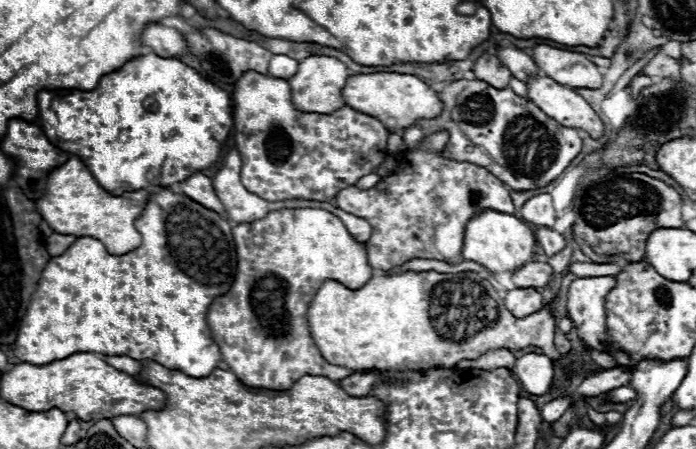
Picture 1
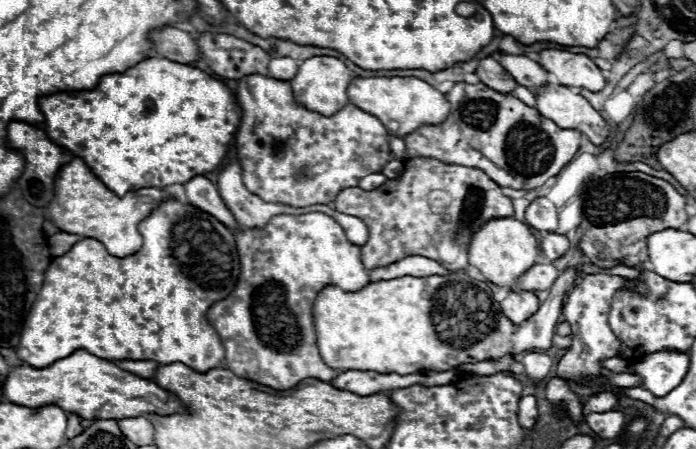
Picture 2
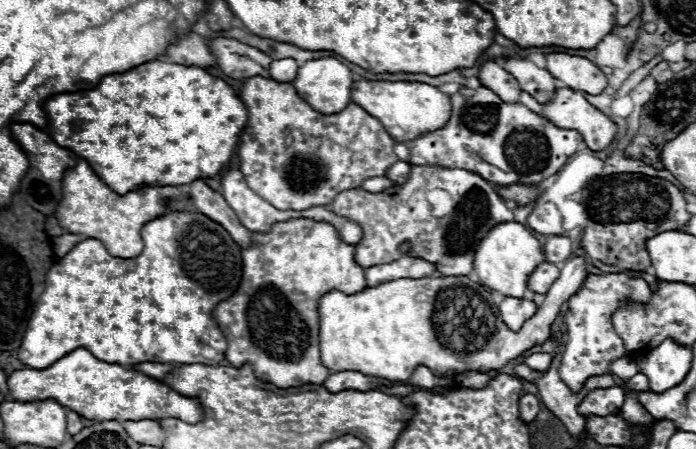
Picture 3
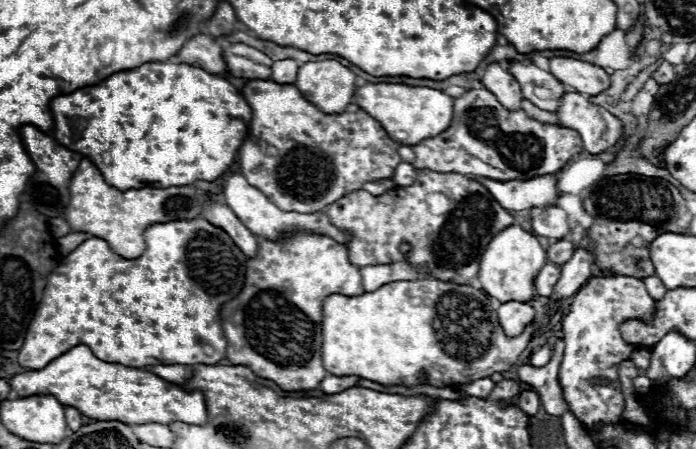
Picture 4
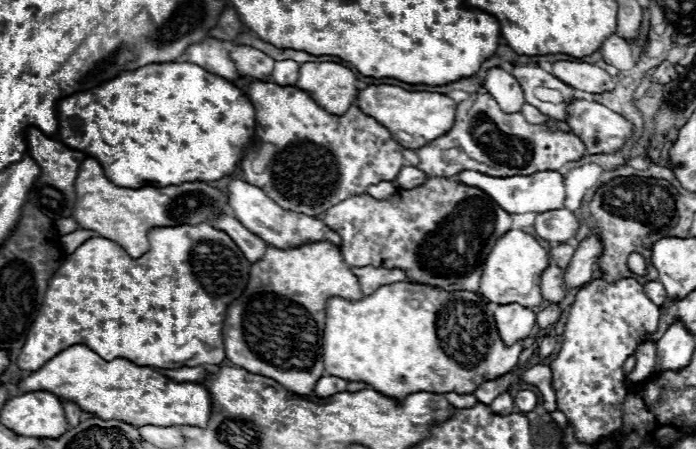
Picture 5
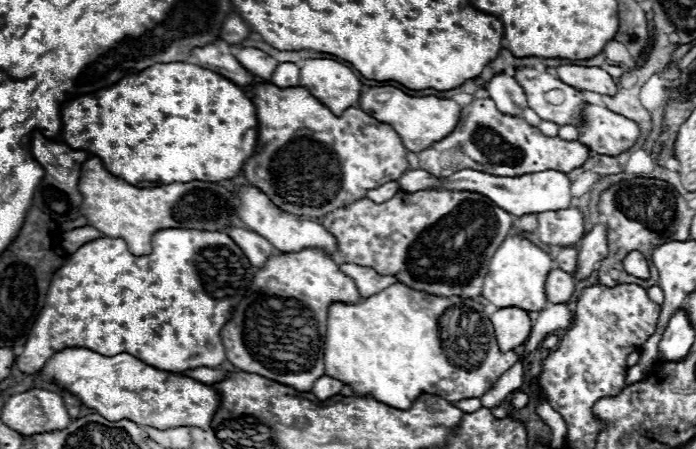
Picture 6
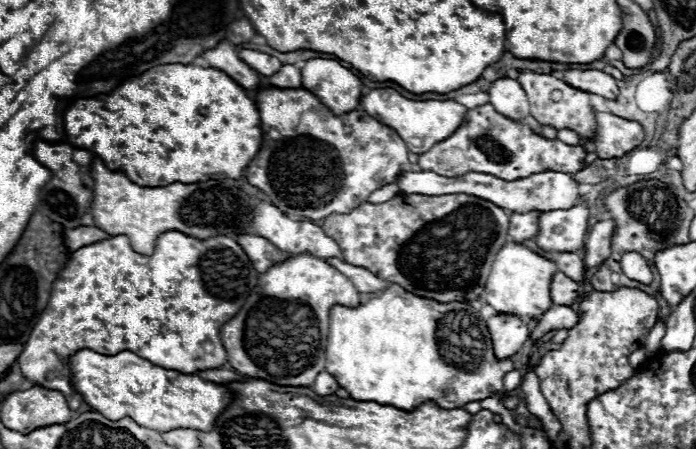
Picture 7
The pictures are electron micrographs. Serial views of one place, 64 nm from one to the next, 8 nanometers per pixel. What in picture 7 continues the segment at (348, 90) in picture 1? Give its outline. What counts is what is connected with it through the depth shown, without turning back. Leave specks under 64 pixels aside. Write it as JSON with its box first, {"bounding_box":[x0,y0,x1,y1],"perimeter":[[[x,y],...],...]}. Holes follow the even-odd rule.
{"bounding_box":[360,88,466,154],"perimeter":[[[394,88],[370,90],[370,94],[360,98],[360,108],[374,116],[378,122],[394,128],[406,142],[408,150],[416,154],[428,152],[438,140],[446,140],[446,136],[454,134],[454,128],[462,124],[462,116],[466,114],[466,108],[454,100],[408,100]]]}

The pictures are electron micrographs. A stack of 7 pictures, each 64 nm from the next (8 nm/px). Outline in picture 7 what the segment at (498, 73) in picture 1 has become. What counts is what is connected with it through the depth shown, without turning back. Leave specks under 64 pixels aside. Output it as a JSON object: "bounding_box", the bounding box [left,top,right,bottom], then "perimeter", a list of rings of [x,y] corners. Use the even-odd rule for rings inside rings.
{"bounding_box":[490,78,528,120],"perimeter":[[[498,78],[492,82],[490,104],[502,112],[502,116],[510,116],[512,120],[524,120],[528,116],[528,100],[522,86],[512,78]]]}

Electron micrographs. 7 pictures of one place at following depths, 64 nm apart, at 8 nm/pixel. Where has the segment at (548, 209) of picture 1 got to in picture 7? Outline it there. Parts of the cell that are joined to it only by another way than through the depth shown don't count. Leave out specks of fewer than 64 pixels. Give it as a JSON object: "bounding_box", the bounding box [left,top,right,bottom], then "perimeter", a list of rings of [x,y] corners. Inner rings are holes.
{"bounding_box":[536,204,588,252],"perimeter":[[[578,204],[568,210],[542,212],[536,244],[548,252],[576,252],[584,250],[586,234],[588,208],[586,204]]]}

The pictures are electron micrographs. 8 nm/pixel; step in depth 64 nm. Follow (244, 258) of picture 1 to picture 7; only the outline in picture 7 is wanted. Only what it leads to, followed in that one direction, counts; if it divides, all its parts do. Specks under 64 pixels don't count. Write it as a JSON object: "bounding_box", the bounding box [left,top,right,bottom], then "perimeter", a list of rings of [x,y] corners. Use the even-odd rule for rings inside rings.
{"bounding_box":[222,252,360,386],"perimeter":[[[308,252],[286,258],[284,262],[272,264],[264,274],[258,276],[258,286],[250,294],[250,302],[238,310],[238,314],[222,326],[222,342],[228,352],[228,362],[240,374],[250,378],[262,378],[280,386],[312,386],[316,376],[324,370],[324,352],[328,338],[328,312],[334,304],[358,306],[360,292],[350,278],[340,274],[324,258],[316,258]]]}

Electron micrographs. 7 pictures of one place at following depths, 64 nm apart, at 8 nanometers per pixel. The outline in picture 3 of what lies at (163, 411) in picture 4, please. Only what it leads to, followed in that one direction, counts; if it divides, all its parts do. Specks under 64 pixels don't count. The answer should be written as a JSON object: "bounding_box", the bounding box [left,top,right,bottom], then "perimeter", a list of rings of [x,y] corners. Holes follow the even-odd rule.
{"bounding_box":[8,348,202,424],"perimeter":[[[76,348],[74,352],[66,354],[64,358],[56,360],[52,366],[44,370],[34,370],[34,368],[24,368],[24,370],[14,370],[8,376],[8,390],[10,398],[16,402],[36,402],[36,400],[56,400],[58,404],[66,406],[68,410],[74,410],[76,414],[88,418],[88,420],[142,420],[142,416],[150,418],[180,418],[190,424],[202,420],[202,408],[194,398],[184,398],[178,396],[170,386],[144,376],[136,370],[126,370],[120,364],[108,364],[104,360],[94,358],[86,348]]]}

